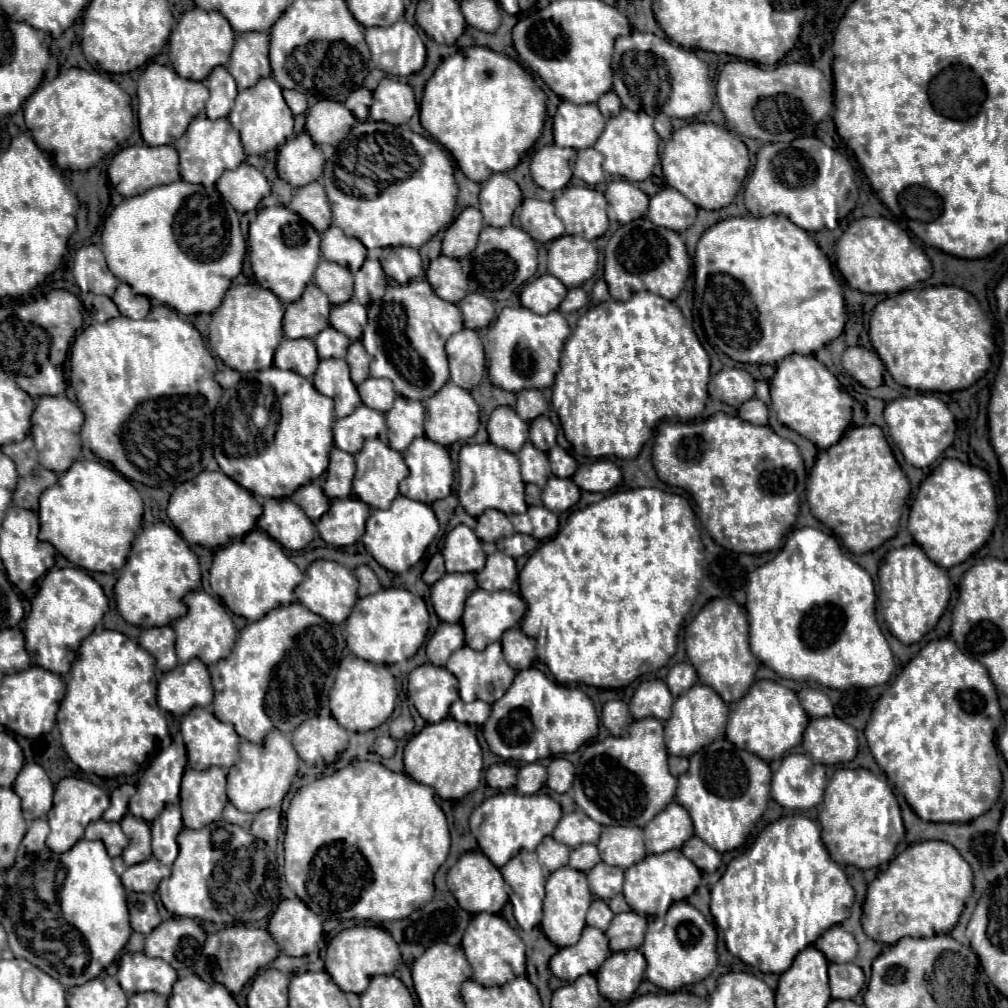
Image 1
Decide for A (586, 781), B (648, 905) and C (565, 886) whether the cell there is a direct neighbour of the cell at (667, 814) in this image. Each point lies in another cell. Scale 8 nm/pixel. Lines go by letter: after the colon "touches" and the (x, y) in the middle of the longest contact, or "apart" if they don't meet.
A: touches (656, 813)
B: touches (664, 851)
C: apart

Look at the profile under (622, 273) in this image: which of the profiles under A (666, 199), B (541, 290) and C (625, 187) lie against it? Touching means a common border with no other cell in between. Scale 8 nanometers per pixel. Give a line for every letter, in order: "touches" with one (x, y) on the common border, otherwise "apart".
A: touches (661, 226)
B: apart
C: touches (633, 220)

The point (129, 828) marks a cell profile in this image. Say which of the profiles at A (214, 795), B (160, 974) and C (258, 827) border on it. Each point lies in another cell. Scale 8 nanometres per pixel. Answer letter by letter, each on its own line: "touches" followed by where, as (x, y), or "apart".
A: apart
B: apart
C: apart

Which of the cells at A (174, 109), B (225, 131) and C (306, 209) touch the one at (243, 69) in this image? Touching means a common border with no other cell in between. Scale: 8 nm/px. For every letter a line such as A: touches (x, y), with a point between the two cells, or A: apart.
A: apart
B: apart
C: apart

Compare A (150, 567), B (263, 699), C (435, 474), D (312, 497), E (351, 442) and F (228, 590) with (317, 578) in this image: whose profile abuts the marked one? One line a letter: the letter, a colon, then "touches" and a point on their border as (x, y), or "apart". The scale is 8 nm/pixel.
A: apart
B: touches (315, 613)
C: apart
D: apart
E: apart
F: touches (295, 588)

